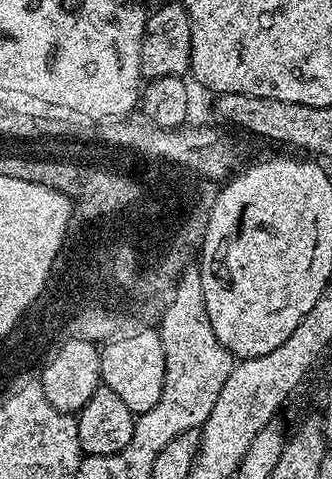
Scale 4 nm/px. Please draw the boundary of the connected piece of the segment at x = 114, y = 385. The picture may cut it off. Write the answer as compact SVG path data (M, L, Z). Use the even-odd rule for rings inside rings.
M158 328L143 330L129 339L104 344L100 355L100 379L136 415L157 407L165 387L165 347L161 347Z

